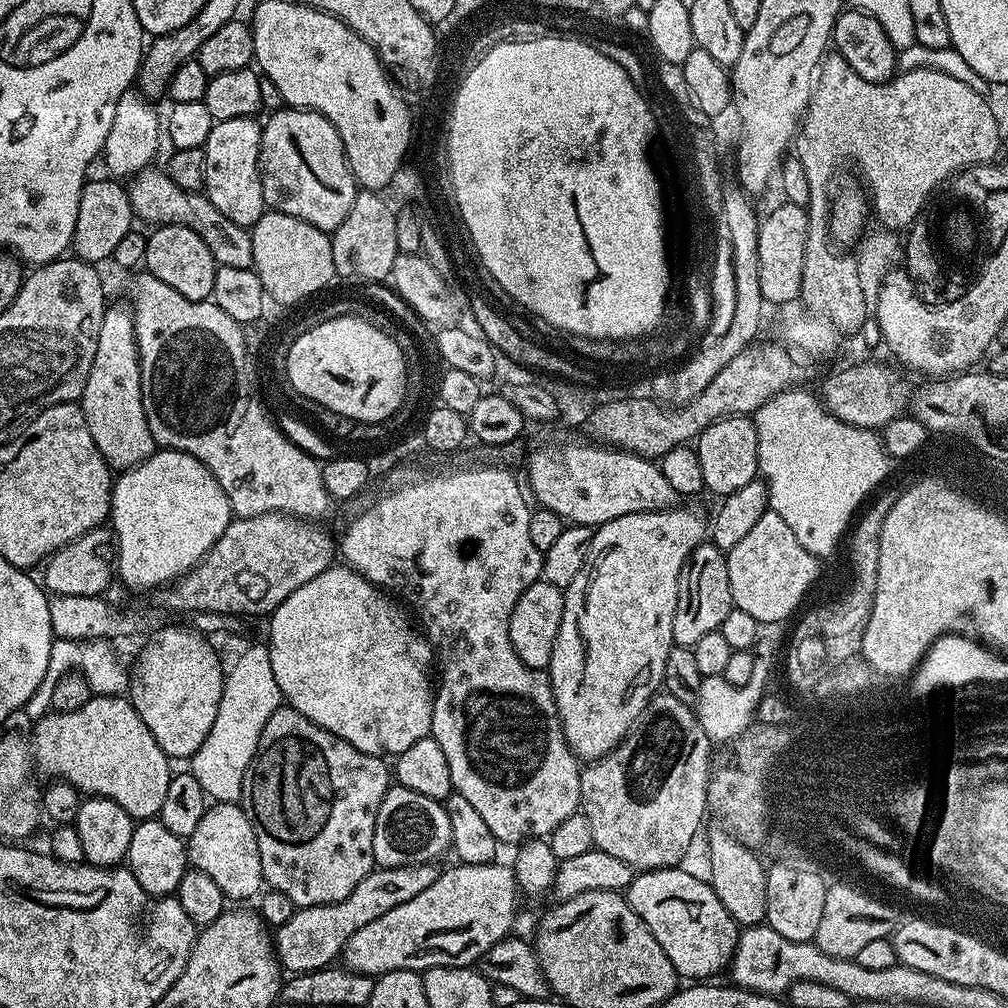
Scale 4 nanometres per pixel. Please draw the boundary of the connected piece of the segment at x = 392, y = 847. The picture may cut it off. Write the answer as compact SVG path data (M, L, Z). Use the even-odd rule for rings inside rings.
M389 787L382 798L382 806L378 806L378 818L374 826L374 858L381 868L401 868L411 864L430 864L439 861L439 856L452 847L450 834L450 818L446 814L443 803L426 798L426 794L418 794L409 788Z

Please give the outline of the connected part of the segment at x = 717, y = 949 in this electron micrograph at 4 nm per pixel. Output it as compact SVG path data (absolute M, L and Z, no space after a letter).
M679 866L659 868L633 875L626 899L634 914L646 922L650 934L658 938L658 946L666 950L677 977L689 976L689 981L704 982L719 977L716 975L731 965L741 929L730 918L726 906L718 902L711 883L692 878Z

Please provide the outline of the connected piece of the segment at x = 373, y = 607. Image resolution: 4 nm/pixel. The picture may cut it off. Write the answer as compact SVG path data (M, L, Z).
M330 567L322 574L318 574L318 578L310 578L310 582L306 582L306 586L298 586L298 590L294 590L294 594L290 594L290 598L286 598L286 602L282 602L271 612L270 619L267 621L269 624L266 643L270 654L270 666L274 666L274 682L278 682L281 697L287 701L290 707L298 710L306 718L310 718L310 722L314 722L320 728L325 728L327 732L333 732L335 736L350 742L350 746L354 746L366 754L395 758L432 731L434 657L428 637L422 634L421 629L415 623L412 625L408 621L409 613L407 611L404 613L391 598L393 599L387 591L371 584L365 576L359 576L353 568Z

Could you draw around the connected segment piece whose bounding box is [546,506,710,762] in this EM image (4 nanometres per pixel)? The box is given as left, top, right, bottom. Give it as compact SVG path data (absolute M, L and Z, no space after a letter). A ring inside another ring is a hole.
M663 508L657 512L639 512L626 514L622 518L614 518L610 522L599 525L592 533L592 544L588 547L588 557L578 570L574 582L563 589L564 609L562 610L562 626L558 626L558 638L554 642L554 650L550 654L550 662L546 669L548 681L552 683L554 702L558 710L560 725L564 731L564 740L568 749L575 754L581 762L595 762L613 752L624 741L624 736L632 729L632 725L644 716L644 707L657 695L658 689L664 683L666 670L666 654L670 654L673 647L672 635L674 634L674 606L678 606L678 582L682 574L682 566L688 561L689 554L698 545L705 543L710 532L710 524L696 508Z

